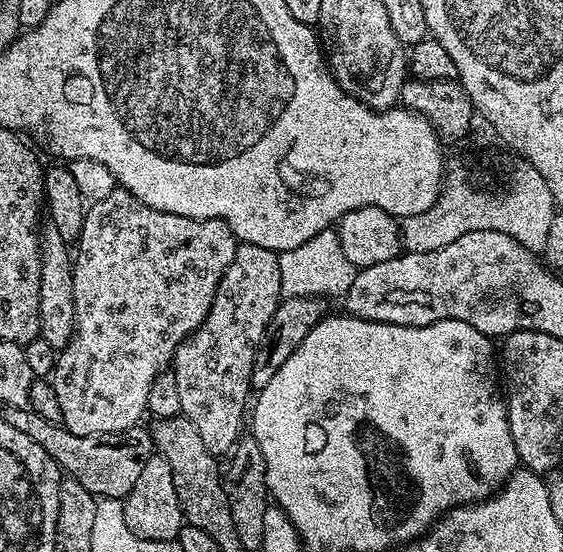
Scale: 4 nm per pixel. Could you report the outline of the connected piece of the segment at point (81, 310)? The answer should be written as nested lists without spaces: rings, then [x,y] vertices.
[[[123,188],[110,192],[110,196],[91,203],[85,209],[82,232],[74,246],[72,264],[75,334],[68,346],[57,353],[56,366],[50,375],[54,393],[58,395],[58,404],[62,407],[62,424],[66,429],[74,432],[74,436],[107,436],[141,425],[140,417],[148,414],[150,388],[156,383],[158,375],[165,373],[171,367],[172,357],[175,356],[177,348],[206,320],[214,296],[220,287],[222,276],[234,260],[237,245],[238,239],[235,232],[221,218],[187,218],[158,208],[150,208],[150,204],[138,200],[138,196],[134,196]]]

